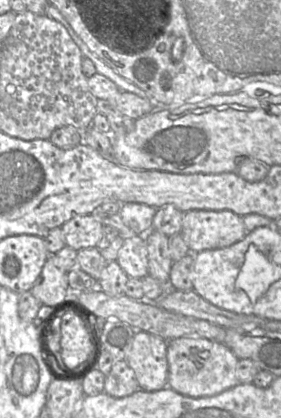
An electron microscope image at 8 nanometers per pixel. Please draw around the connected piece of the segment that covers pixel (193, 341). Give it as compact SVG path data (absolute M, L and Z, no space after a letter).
M181 337L167 341L167 386L193 398L217 395L239 384L238 358L221 342L201 337Z

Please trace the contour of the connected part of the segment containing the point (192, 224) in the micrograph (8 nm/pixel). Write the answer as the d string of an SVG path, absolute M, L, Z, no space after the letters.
M191 210L185 212L180 233L191 250L229 247L242 240L247 230L243 217L229 210Z

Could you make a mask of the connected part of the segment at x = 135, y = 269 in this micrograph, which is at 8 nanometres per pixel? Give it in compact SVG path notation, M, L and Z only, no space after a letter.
M144 235L125 239L117 262L128 277L142 279L148 273L148 249Z

